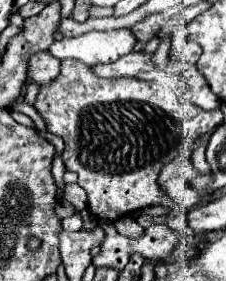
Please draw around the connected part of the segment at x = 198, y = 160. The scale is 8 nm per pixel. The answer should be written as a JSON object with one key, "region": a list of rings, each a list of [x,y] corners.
{"region":[[[205,136],[205,142],[201,142],[195,150],[193,150],[193,164],[199,172],[209,172],[207,168],[207,162],[205,162],[205,148],[207,148],[207,136]]]}

